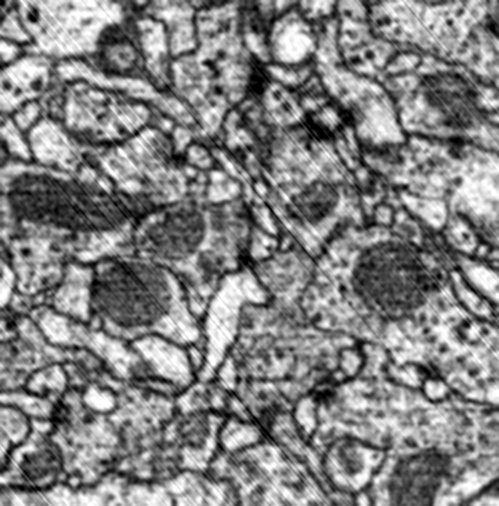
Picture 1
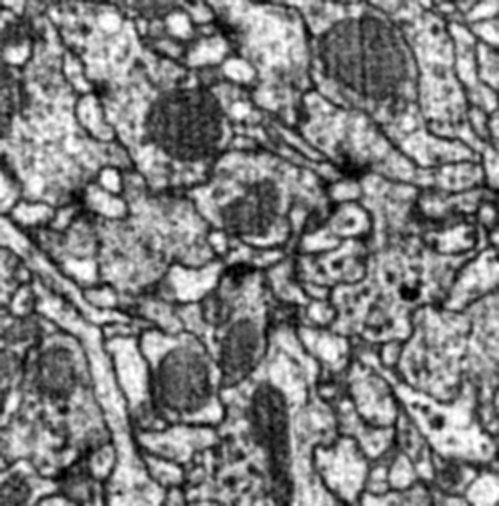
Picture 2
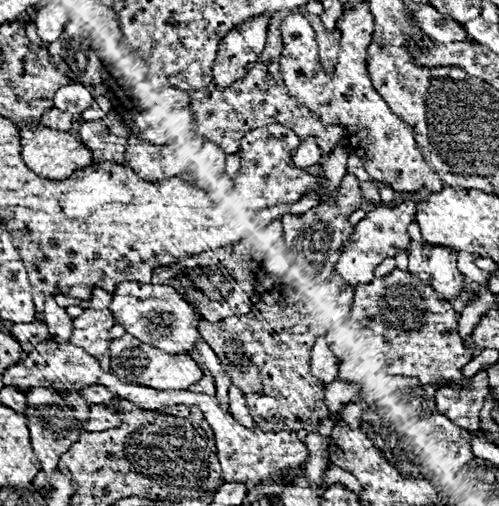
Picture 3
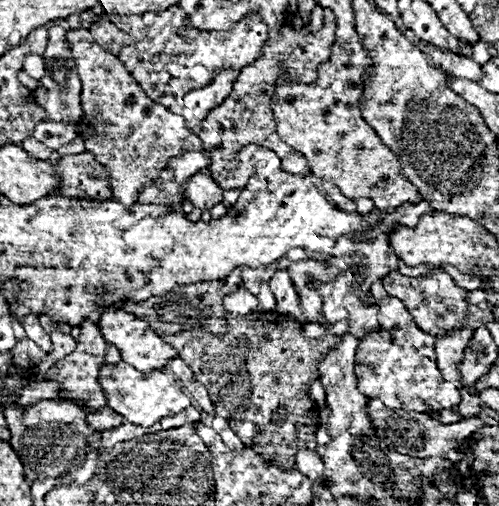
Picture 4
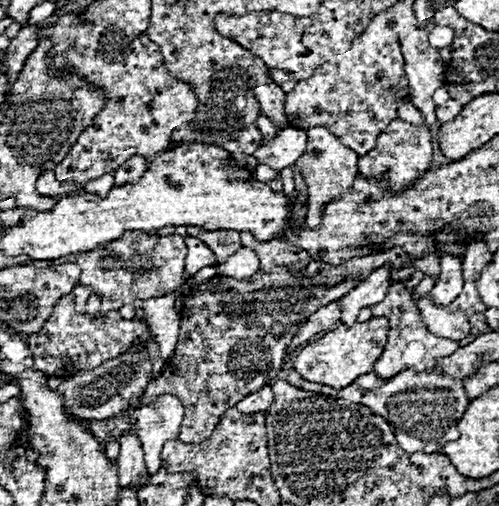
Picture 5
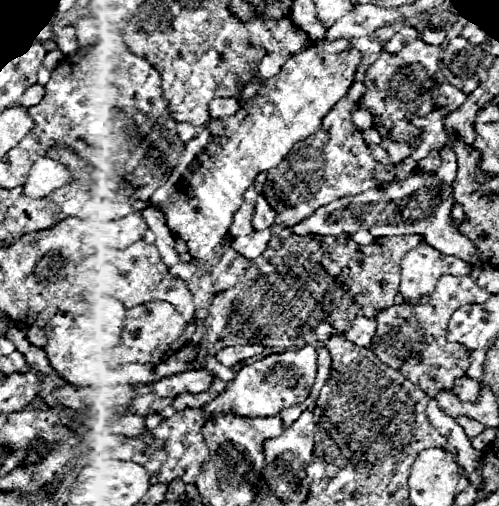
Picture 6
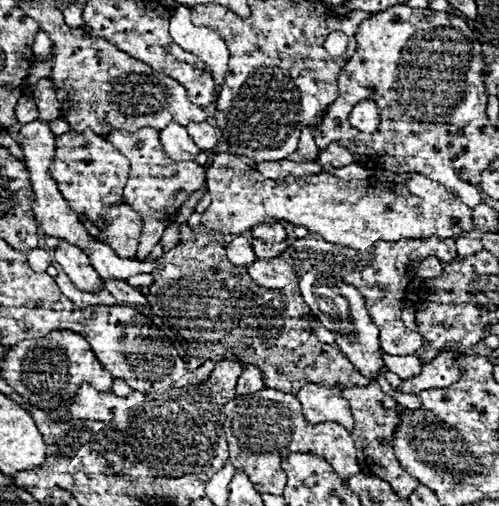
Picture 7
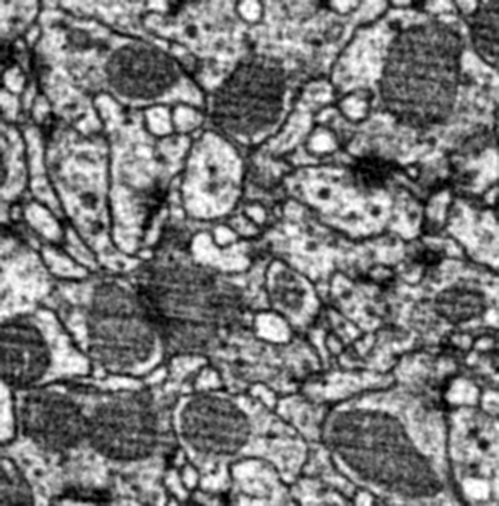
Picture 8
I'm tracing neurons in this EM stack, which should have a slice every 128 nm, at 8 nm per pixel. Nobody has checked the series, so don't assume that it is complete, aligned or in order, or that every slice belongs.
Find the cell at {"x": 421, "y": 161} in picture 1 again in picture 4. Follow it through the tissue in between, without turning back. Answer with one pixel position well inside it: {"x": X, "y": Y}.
{"x": 441, "y": 238}

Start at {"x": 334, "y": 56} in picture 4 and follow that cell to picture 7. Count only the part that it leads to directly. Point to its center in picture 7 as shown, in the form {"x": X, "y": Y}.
{"x": 425, "y": 69}

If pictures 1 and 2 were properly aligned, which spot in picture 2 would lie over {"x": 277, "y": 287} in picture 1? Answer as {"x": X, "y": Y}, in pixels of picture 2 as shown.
{"x": 183, "y": 238}

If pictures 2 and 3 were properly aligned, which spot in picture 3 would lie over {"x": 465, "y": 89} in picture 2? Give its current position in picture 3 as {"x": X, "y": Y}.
{"x": 438, "y": 27}

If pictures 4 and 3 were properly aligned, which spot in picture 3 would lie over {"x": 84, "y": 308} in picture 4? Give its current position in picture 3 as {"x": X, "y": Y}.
{"x": 97, "y": 275}

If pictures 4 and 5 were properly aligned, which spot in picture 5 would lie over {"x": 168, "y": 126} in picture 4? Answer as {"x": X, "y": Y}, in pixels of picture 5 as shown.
{"x": 310, "y": 92}

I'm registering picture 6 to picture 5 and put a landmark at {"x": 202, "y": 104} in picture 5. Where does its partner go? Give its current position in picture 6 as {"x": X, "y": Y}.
{"x": 158, "y": 121}

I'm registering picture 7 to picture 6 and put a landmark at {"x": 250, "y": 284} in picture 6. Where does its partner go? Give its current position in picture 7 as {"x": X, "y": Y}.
{"x": 208, "y": 281}

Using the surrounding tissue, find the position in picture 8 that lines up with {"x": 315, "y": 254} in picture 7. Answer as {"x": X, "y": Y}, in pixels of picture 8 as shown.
{"x": 295, "y": 242}

